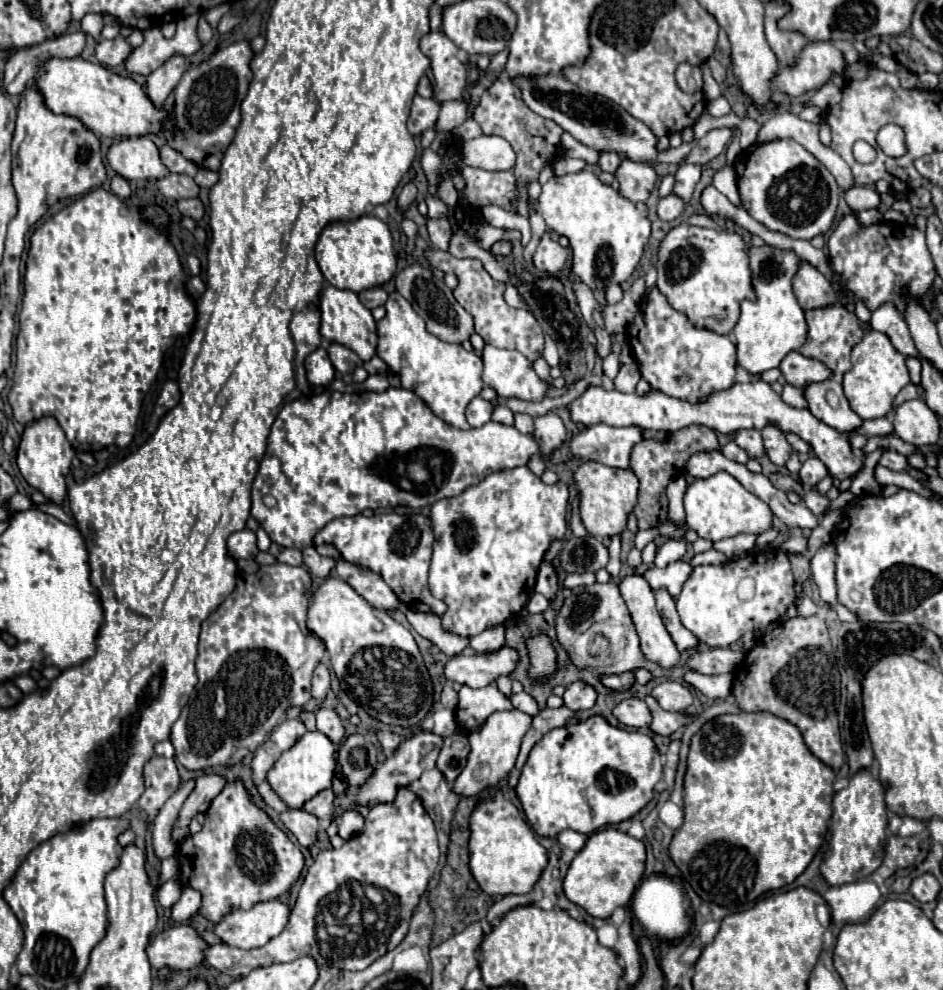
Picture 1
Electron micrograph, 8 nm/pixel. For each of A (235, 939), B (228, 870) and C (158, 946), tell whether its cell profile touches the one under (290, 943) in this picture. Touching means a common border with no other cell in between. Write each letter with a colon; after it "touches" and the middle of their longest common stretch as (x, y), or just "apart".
A: touches (264, 943)
B: touches (303, 872)
C: touches (205, 952)

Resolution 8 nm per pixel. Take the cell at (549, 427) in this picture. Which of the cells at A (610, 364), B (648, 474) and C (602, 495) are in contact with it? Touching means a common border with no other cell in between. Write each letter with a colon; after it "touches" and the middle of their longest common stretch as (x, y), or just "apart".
A: apart
B: apart
C: apart

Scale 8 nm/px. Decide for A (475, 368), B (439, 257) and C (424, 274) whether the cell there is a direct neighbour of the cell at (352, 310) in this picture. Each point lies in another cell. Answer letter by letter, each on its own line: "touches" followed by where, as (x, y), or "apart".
A: touches (377, 337)
B: apart
C: apart

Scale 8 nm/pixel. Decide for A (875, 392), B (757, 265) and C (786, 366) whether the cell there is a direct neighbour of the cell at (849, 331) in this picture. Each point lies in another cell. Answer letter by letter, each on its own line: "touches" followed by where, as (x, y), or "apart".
A: touches (849, 354)
B: touches (807, 330)
C: touches (818, 360)

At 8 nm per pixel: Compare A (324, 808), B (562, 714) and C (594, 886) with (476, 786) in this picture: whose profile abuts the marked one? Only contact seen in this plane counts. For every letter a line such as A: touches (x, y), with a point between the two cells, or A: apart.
A: apart
B: touches (521, 742)
C: apart

